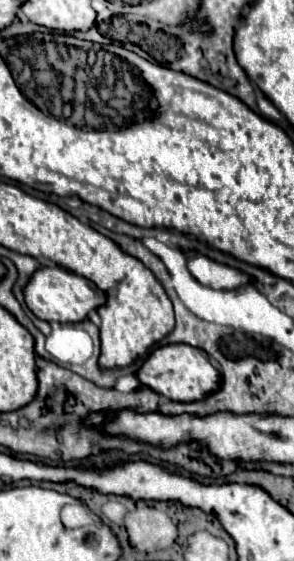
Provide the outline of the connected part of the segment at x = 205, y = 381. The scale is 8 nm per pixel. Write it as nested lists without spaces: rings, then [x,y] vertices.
[[[165,345],[155,349],[139,369],[141,385],[171,401],[199,401],[219,389],[219,371],[211,365],[209,355],[203,349],[191,345]]]

